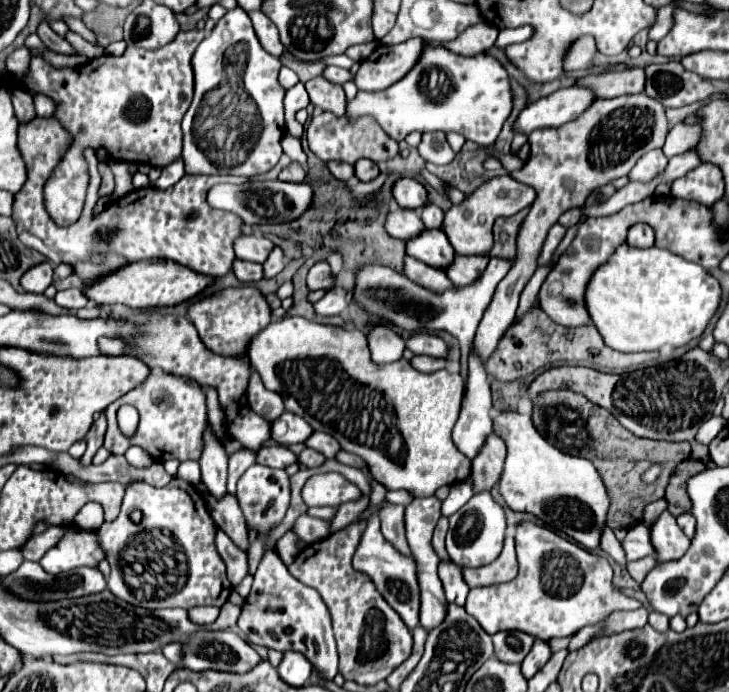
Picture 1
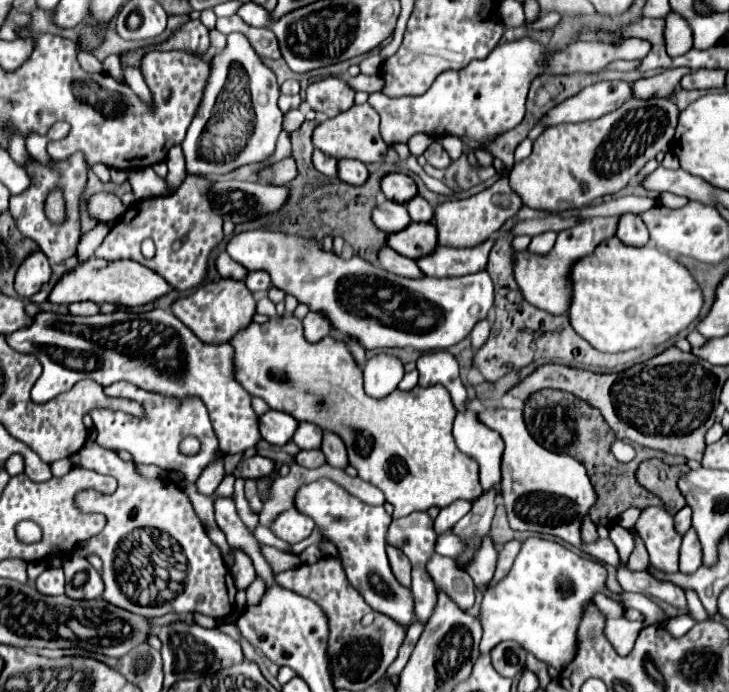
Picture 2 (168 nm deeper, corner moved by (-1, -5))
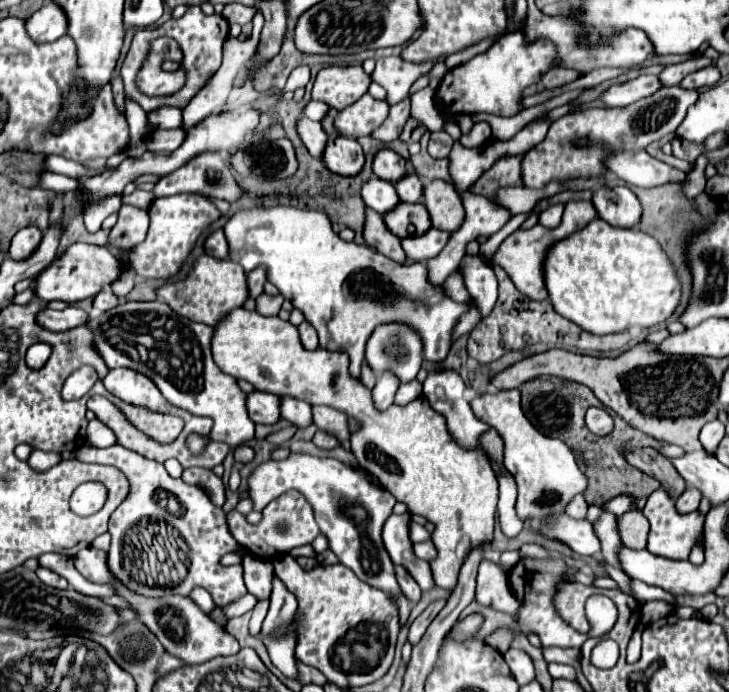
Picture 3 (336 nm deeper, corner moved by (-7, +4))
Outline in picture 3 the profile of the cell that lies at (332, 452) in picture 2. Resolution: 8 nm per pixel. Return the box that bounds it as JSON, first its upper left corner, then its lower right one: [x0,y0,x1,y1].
[312,406,350,442]

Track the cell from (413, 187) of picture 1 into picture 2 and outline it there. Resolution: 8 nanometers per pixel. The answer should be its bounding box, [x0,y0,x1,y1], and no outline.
[382,173,418,203]

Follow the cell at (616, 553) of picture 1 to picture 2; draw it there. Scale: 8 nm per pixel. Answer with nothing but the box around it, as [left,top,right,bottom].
[582,517,598,543]

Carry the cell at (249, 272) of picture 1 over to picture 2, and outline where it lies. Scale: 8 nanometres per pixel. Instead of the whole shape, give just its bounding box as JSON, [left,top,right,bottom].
[216,253,248,281]

